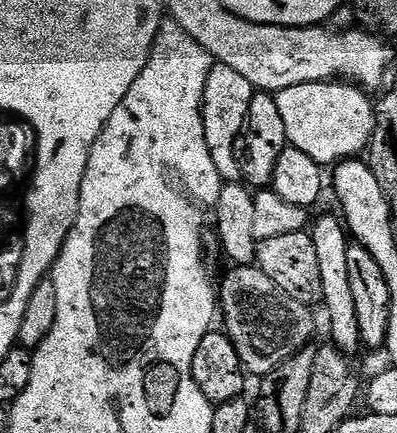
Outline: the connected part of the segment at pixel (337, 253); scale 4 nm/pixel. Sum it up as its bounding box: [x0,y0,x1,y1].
[309,217,361,354]

